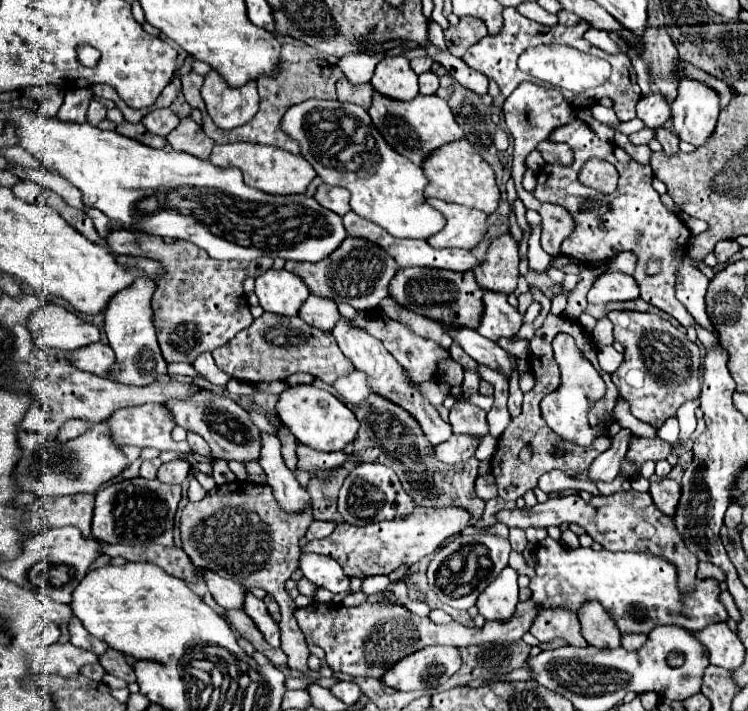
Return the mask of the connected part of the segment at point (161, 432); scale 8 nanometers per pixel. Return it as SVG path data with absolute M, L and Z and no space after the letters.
M144 404L144 406L132 406L132 408L120 408L110 418L104 420L104 424L110 428L110 438L116 446L150 446L160 451L177 451L187 453L191 451L189 444L184 441L176 442L172 439L174 430L174 416L160 404Z

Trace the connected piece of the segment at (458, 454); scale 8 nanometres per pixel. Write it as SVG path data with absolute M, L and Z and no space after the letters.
M452 436L450 440L438 444L434 450L438 460L446 464L456 464L456 462L468 460L476 452L478 444L480 444L480 438L476 436Z

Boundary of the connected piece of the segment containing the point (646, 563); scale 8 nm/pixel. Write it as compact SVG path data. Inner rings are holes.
M552 538L542 540L536 546L536 556L538 556L538 568L536 568L536 578L530 580L530 590L532 590L532 600L536 600L536 604L540 608L568 608L572 612L580 612L580 608L592 600L600 602L606 612L610 614L610 618L614 620L614 624L618 626L618 630L622 634L648 634L652 632L652 628L658 626L680 626L680 628L688 628L688 630L702 630L704 626L712 624L712 622L720 622L726 620L728 614L722 606L722 602L718 600L718 582L708 578L698 582L696 590L686 596L686 600L682 600L678 586L676 586L676 568L662 560L656 558L652 554L642 554L642 552L610 552L610 550L592 550L592 548L568 548L562 542L556 542Z

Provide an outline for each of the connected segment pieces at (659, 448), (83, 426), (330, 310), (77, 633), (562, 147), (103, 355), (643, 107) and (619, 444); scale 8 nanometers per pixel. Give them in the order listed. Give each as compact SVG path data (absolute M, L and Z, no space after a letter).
M634 438L632 440L632 450L630 450L630 460L636 464L636 472L632 474L632 478L640 476L640 468L646 460L666 460L668 454L672 452L672 444L660 438L648 440L648 438Z
M66 420L64 426L60 428L60 432L56 434L56 438L58 438L58 442L66 444L68 440L88 432L88 428L92 428L92 426L94 426L94 422L88 422L88 420Z
M308 296L308 300L300 306L298 316L316 328L324 328L324 330L332 330L332 326L336 324L336 320L340 318L340 312L336 308L334 300L324 300L322 296Z
M74 618L70 624L68 624L68 630L70 630L70 642L78 648L84 648L84 650L90 650L94 652L96 656L102 656L106 650L108 650L108 644L96 636L92 636L82 624L78 618Z
M544 142L538 144L538 150L542 152L546 162L560 162L560 164L572 164L572 148L568 148L568 144L552 144L552 142Z
M96 342L84 348L78 348L72 356L72 362L80 370L108 378L108 372L112 370L112 364L116 364L116 358L114 358L112 348L108 348L102 342Z
M652 94L640 98L636 104L636 114L648 128L660 128L670 118L670 108L660 94Z
M622 428L614 438L610 450L602 452L590 466L590 480L614 480L620 472L620 464L626 458L628 442L632 438L632 432L628 428Z

